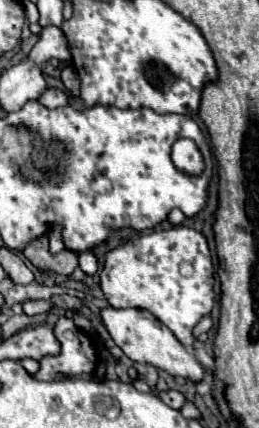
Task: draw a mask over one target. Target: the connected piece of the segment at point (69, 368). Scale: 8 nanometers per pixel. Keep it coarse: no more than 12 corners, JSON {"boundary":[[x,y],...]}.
{"boundary":[[58,319],[62,353],[40,359],[34,377],[92,373],[98,361],[90,339],[74,321]]}

